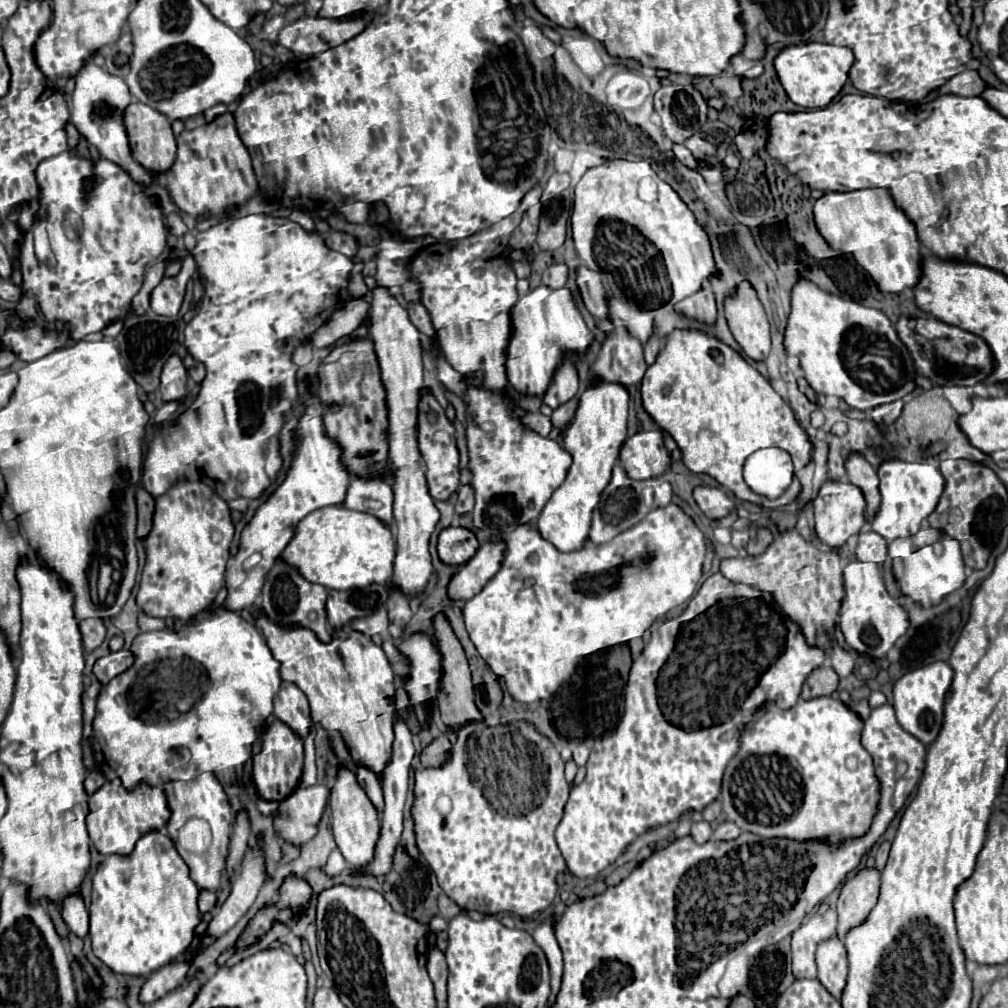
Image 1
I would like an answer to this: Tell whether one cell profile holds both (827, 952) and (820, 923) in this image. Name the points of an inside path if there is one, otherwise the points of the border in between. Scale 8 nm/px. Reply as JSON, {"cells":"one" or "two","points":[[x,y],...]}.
{"cells":"two","points":[[816,978],[817,965],[815,962],[815,954],[817,946],[820,945],[822,941],[827,940],[827,938],[832,938],[834,935],[836,935]]}

